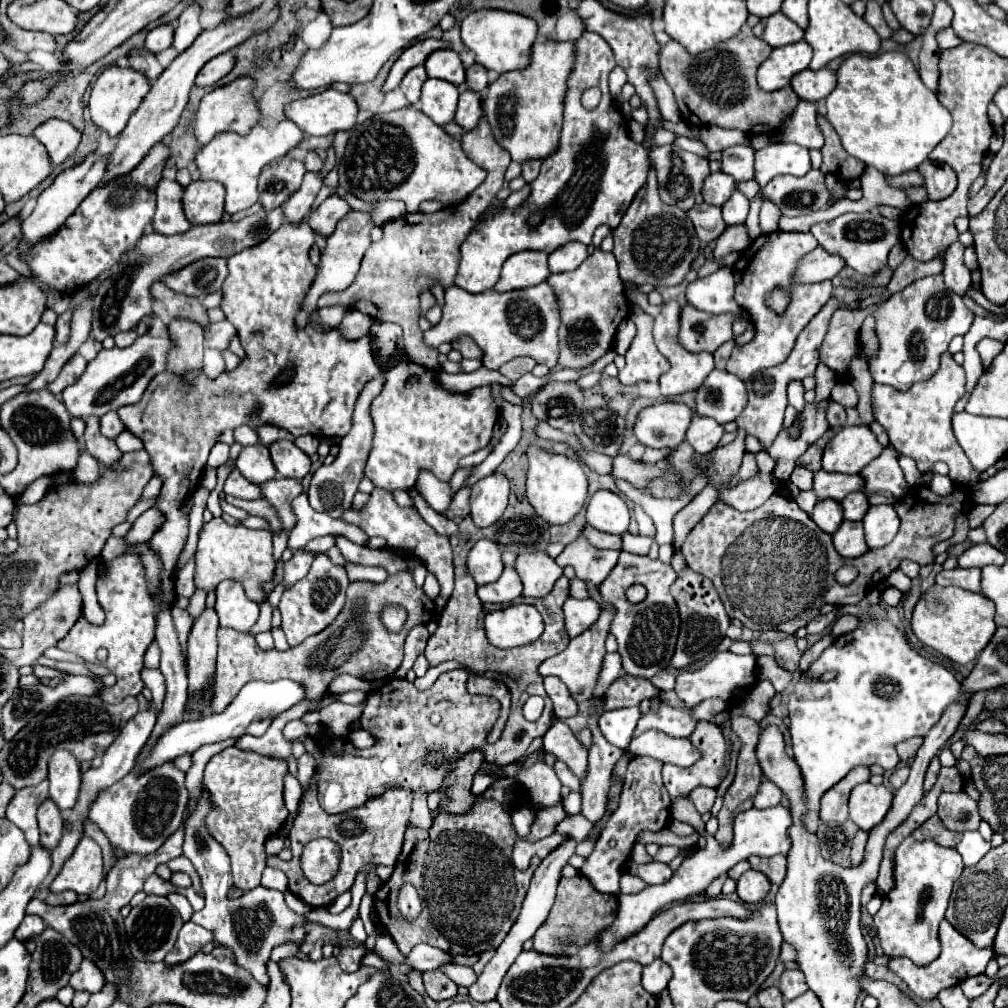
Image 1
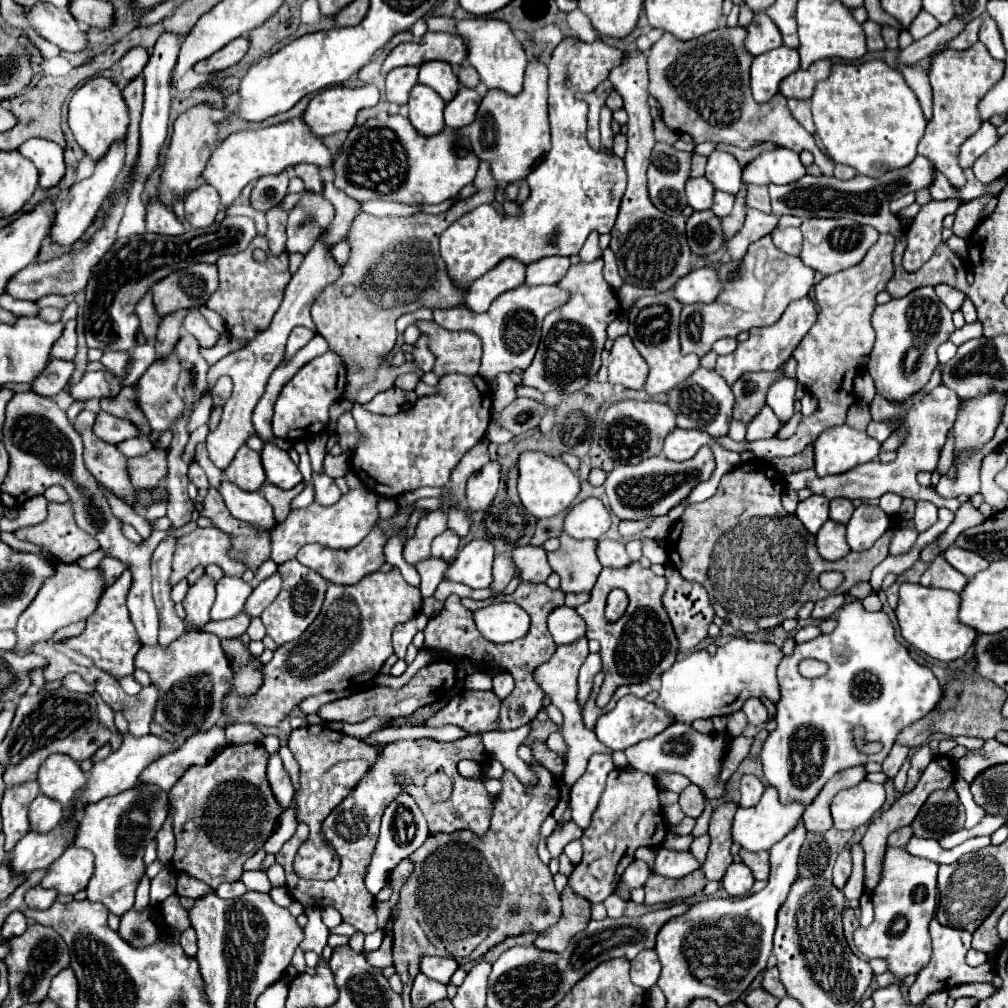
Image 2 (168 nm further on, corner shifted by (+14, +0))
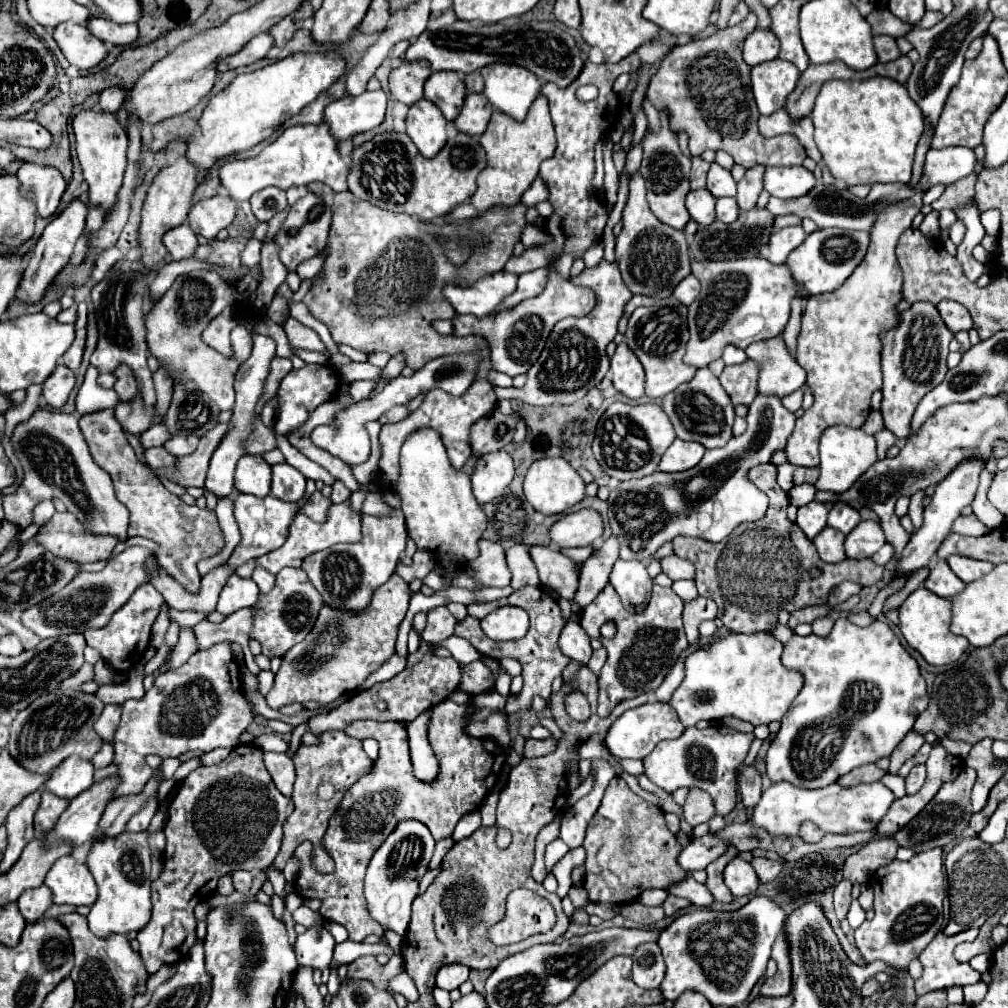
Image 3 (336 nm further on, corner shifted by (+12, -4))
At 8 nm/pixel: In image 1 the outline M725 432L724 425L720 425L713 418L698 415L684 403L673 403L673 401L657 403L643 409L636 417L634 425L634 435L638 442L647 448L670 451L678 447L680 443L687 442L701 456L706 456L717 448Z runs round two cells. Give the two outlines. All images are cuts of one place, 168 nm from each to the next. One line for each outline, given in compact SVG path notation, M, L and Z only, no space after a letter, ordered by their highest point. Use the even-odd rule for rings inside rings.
M681 402L651 405L636 417L634 435L647 448L670 451L685 442L694 413Z
M694 413L685 442L691 445L696 453L706 456L717 448L725 432L724 425L720 425L713 418Z

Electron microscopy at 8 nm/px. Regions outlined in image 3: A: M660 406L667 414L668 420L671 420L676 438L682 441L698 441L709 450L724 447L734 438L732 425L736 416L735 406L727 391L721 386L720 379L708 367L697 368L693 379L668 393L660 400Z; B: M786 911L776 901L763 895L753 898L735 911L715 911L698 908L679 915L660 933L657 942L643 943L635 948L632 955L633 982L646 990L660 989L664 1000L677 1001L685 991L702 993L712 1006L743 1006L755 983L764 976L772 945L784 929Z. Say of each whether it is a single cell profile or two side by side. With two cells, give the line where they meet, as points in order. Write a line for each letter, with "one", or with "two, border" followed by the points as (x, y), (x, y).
A: one
B: two, border (657, 942), (665, 964), (665, 972), (659, 985), (660, 988)

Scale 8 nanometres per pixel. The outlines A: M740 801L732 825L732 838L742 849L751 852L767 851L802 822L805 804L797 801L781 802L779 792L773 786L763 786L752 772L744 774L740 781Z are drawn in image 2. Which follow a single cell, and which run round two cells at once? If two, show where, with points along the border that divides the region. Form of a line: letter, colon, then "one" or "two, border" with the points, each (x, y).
A: two, border (766, 788), (753, 806), (738, 806)

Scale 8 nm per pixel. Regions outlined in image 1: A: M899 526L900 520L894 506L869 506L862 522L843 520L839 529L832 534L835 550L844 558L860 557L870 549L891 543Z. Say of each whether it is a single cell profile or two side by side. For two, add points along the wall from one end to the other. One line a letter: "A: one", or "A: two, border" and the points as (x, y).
A: two, border (862, 522), (864, 540), (869, 549)

